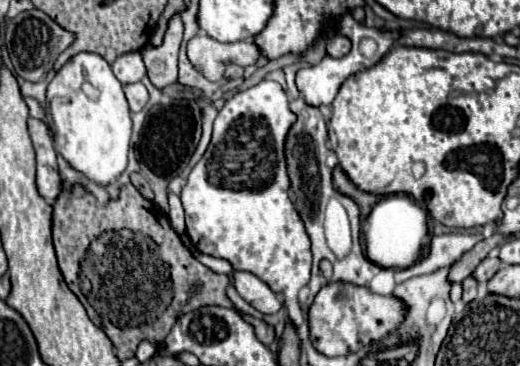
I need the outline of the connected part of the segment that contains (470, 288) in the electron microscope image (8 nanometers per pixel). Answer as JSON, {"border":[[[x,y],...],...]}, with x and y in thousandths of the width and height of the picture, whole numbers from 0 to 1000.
{"border":[[[898,757],[890,768],[890,822],[902,828],[913,811],[917,811],[917,768],[913,768],[913,757]]]}

